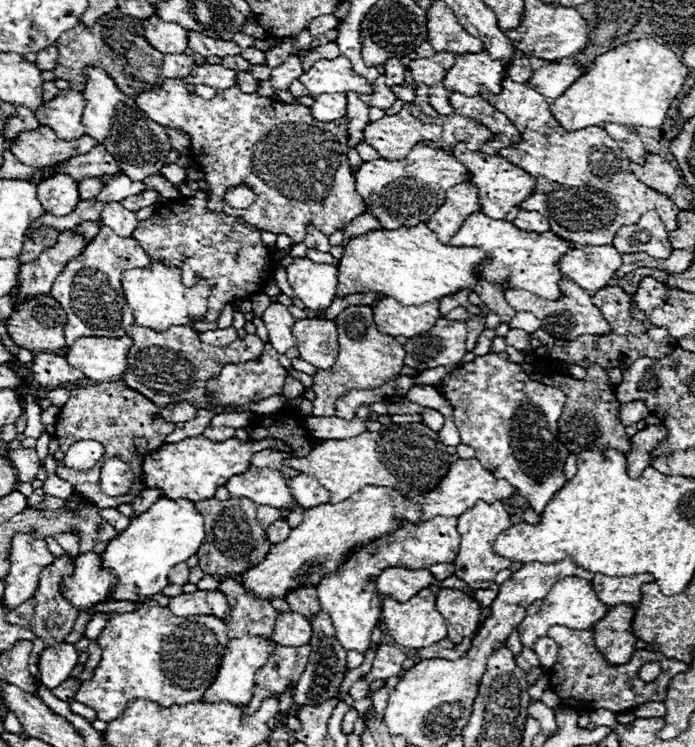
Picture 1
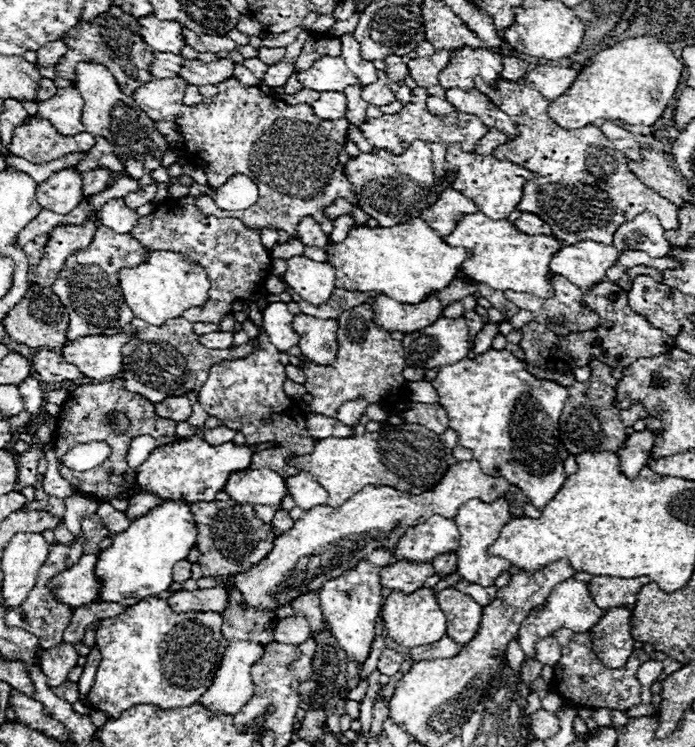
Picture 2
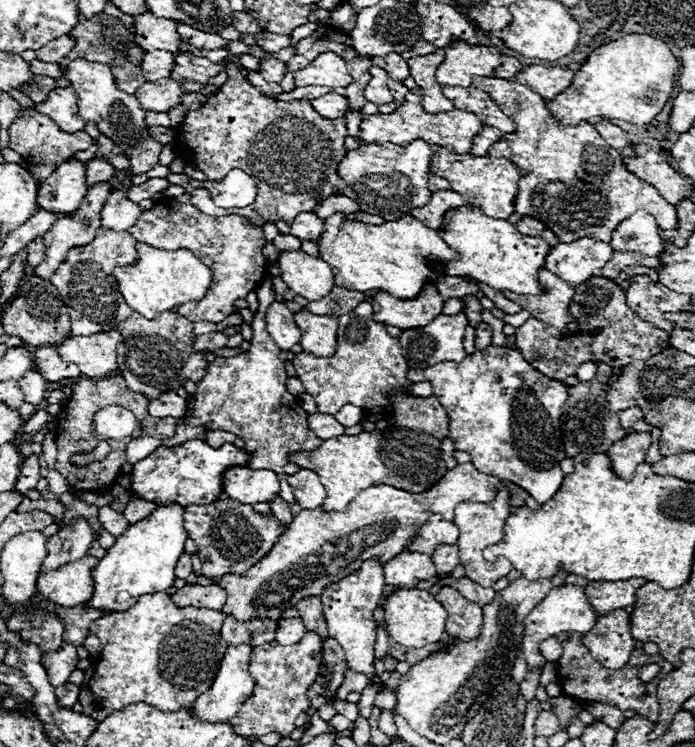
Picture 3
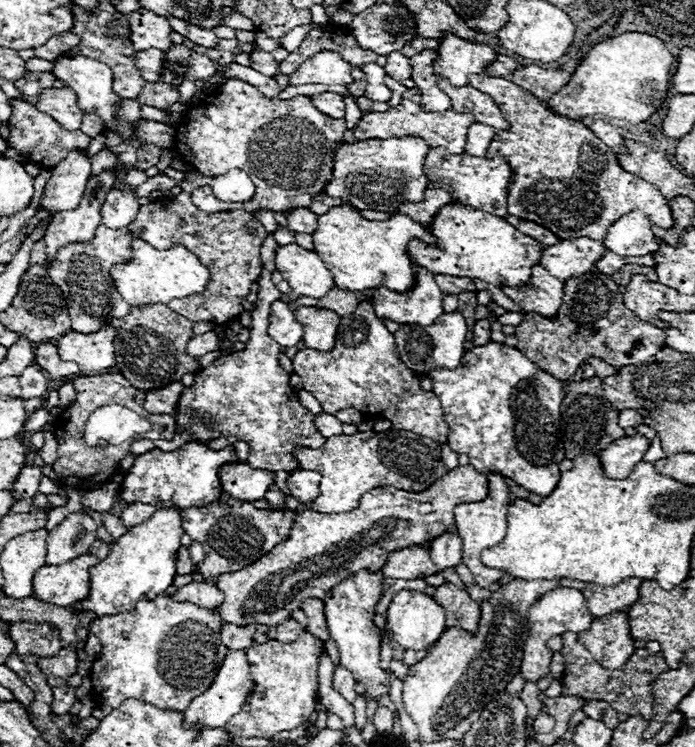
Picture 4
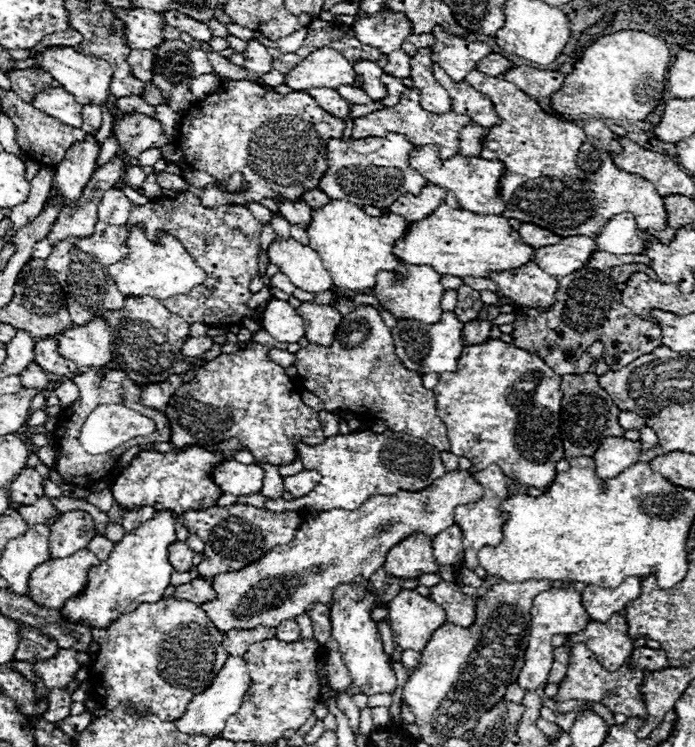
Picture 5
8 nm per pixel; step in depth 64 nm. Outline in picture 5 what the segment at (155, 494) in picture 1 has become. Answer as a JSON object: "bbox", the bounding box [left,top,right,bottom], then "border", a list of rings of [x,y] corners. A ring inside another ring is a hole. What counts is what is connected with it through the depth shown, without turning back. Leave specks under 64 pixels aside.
{"bbox":[122,506,154,532],"border":[[[142,506],[136,510],[126,510],[122,516],[122,526],[126,532],[132,532],[134,528],[138,528],[142,522],[148,522],[154,516],[154,508],[152,506]]]}

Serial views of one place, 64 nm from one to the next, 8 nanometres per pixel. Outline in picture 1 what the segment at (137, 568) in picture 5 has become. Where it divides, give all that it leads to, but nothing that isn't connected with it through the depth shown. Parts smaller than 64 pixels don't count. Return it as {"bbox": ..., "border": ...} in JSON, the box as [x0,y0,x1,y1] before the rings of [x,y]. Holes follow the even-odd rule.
{"bbox":[100,496,206,600],"border":[[[160,496],[156,504],[150,506],[150,512],[144,512],[142,516],[136,516],[130,520],[130,526],[118,536],[118,540],[112,540],[106,548],[106,552],[100,556],[104,568],[112,568],[118,574],[118,584],[110,598],[114,600],[138,600],[142,596],[154,596],[162,592],[164,586],[168,586],[168,572],[172,566],[186,562],[190,556],[194,556],[202,542],[206,538],[204,530],[204,518],[196,510],[196,504],[190,500],[170,500],[168,496]]]}

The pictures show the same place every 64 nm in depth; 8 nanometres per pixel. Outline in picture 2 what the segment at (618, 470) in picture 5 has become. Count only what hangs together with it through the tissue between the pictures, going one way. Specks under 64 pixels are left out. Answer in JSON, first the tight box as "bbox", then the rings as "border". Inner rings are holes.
{"bbox":[616,428,658,478],"border":[[[646,428],[644,432],[634,432],[632,436],[628,436],[626,448],[616,452],[620,456],[620,460],[622,460],[620,468],[622,468],[624,476],[636,478],[640,474],[640,470],[648,464],[650,450],[652,450],[656,438],[658,438],[658,434],[654,430],[650,430],[650,428]]]}

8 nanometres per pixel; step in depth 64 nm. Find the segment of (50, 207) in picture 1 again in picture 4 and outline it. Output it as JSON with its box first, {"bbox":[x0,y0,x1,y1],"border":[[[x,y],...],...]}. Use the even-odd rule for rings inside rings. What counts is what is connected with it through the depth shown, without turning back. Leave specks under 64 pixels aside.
{"bbox":[42,152,90,212],"border":[[[70,152],[58,168],[50,170],[50,180],[44,186],[42,210],[62,212],[78,208],[86,182],[90,178],[90,160],[82,152]]]}

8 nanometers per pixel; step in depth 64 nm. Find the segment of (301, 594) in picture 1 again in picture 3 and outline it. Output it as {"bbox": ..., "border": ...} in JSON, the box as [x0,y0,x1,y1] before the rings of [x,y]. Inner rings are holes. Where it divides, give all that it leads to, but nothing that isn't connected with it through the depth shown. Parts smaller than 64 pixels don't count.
{"bbox":[294,596,328,638],"border":[[[308,596],[308,598],[300,600],[294,608],[300,612],[300,618],[304,620],[304,624],[310,632],[316,632],[320,638],[328,636],[326,620],[322,614],[322,604],[320,604],[318,596]]]}

